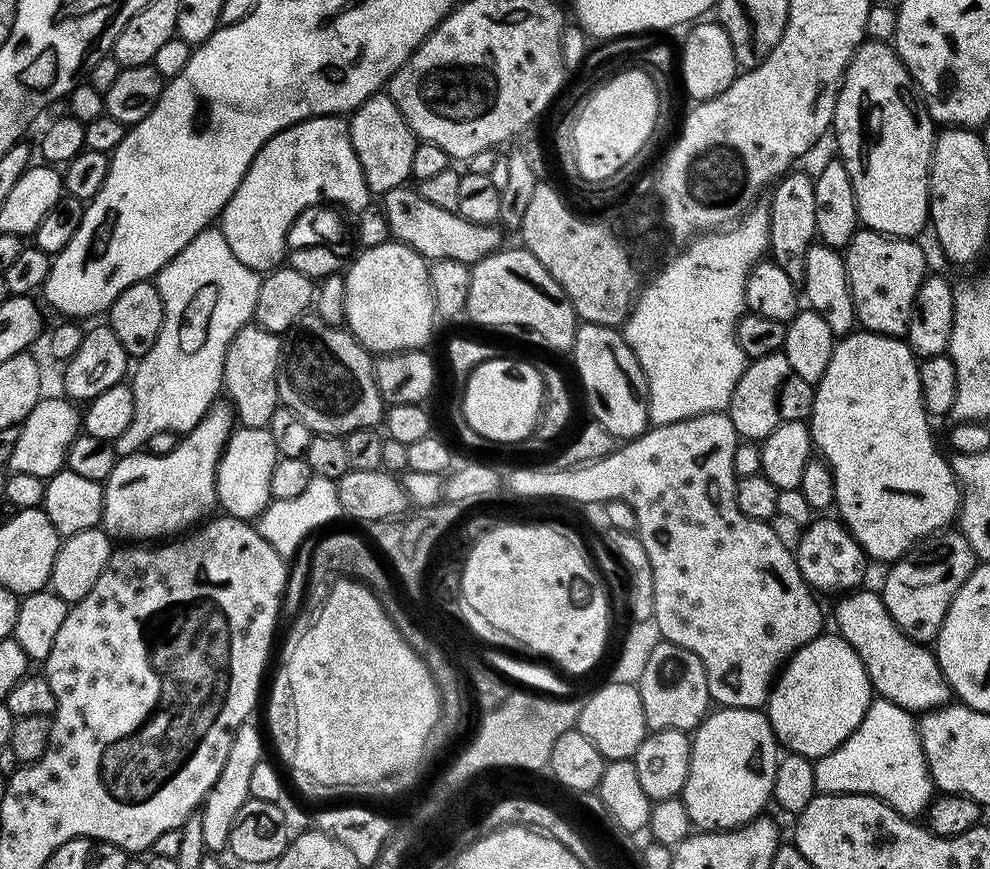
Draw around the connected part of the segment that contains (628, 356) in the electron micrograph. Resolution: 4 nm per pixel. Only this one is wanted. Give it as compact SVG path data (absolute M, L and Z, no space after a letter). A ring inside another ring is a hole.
M581 323L576 329L572 352L576 356L576 372L584 387L588 408L592 411L591 419L606 426L613 439L624 442L647 432L650 427L648 379L623 335L615 328Z

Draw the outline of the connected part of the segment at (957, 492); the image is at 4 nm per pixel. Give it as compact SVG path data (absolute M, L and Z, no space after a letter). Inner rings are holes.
M853 330L846 336L841 336L836 341L836 349L830 354L830 366L826 366L826 374L814 386L812 393L812 411L810 413L810 431L815 451L819 453L825 464L832 470L834 478L834 494L836 502L835 511L841 524L845 524L850 534L862 546L864 555L869 561L888 560L895 562L912 549L913 544L920 543L926 536L933 535L941 530L947 529L948 524L957 519L961 505L961 488L957 484L957 478L952 471L949 457L940 453L936 440L932 437L932 424L928 411L924 409L922 402L922 386L920 385L920 366L918 357L912 347L903 339L895 336L883 336L877 332L866 332Z

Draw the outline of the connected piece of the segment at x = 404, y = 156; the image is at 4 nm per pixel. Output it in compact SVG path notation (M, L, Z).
M387 91L375 92L352 109L348 133L354 154L358 154L369 193L383 194L395 188L403 188L409 183L418 138L412 133L406 118L402 118L402 110L398 110L396 103L388 97Z

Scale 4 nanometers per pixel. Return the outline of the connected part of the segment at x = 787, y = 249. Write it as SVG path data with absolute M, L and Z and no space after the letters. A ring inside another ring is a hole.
M789 171L780 177L771 189L772 201L766 204L768 210L768 252L771 263L782 266L782 271L797 286L803 285L806 274L806 254L817 243L816 219L814 218L815 179L804 172Z

